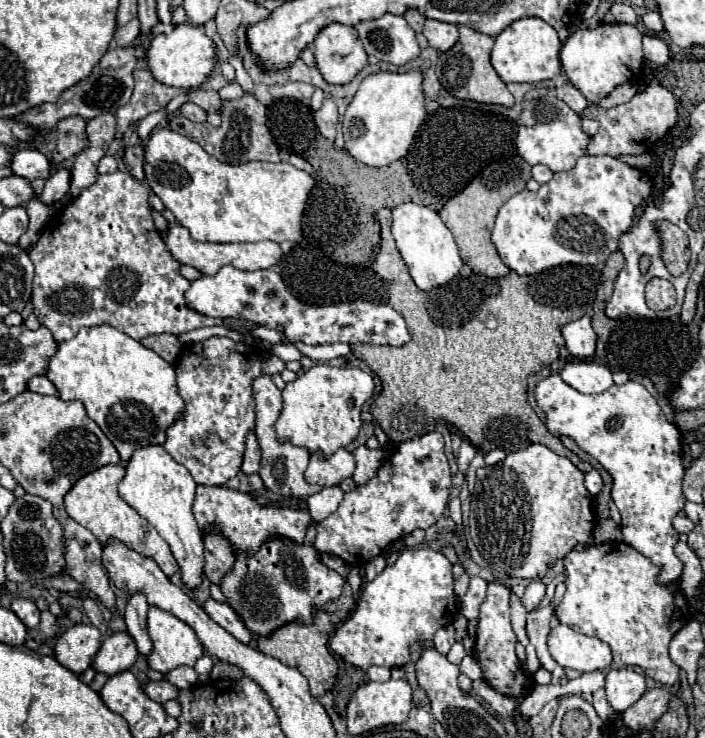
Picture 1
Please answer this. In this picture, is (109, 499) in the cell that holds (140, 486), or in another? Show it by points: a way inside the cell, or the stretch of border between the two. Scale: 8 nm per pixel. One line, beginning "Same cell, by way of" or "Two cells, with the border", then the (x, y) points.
Two cells, with the border (125, 465), (125, 475), (117, 486), (119, 496), (143, 518), (146, 518), (149, 524), (167, 541), (167, 544), (171, 547), (174, 559)

